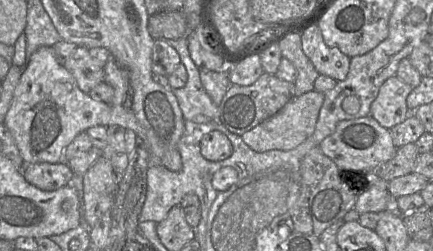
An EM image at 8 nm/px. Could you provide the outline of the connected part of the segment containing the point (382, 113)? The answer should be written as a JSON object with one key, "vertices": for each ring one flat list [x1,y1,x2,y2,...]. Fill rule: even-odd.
{"vertices":[[397,75,391,76,381,85,371,104,370,115,388,130,402,123,412,113,406,102,412,90,413,87]]}

